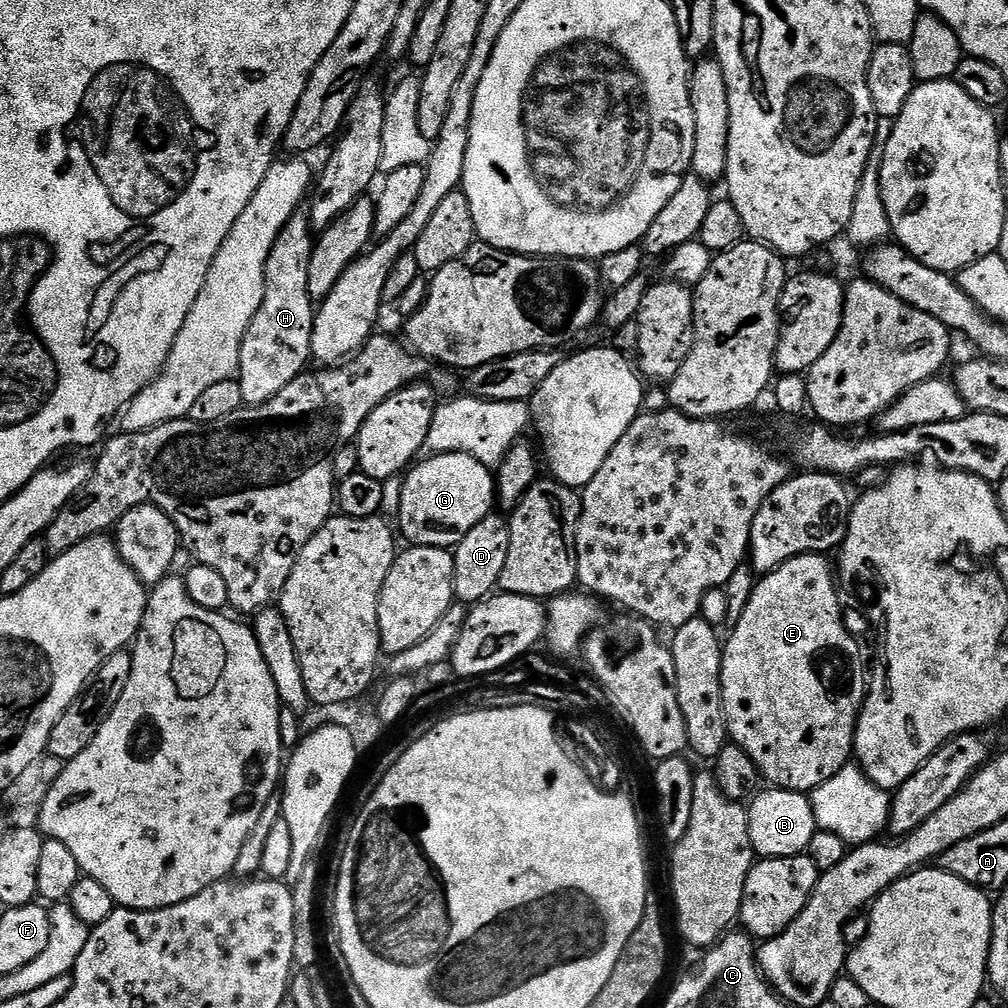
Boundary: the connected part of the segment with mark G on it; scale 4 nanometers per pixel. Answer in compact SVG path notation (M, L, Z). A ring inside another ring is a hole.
M461 452L428 456L413 463L403 477L400 486L400 514L398 517L400 528L398 524L398 532L403 539L405 536L409 540L407 543L412 546L451 549L458 542L462 542L462 538L466 538L466 534L470 534L470 530L478 526L482 518L490 515L496 503L496 482L489 465L478 462Z

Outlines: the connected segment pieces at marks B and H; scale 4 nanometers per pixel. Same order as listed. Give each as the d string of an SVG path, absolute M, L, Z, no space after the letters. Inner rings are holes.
M768 786L757 791L747 805L747 809L750 822L750 842L753 853L757 857L782 858L807 853L810 838L814 838L818 829L812 801L805 793Z
M301 210L282 226L282 234L278 234L270 258L266 258L262 306L242 338L240 351L238 379L245 405L274 398L282 386L290 386L290 382L309 367L314 301L309 292L308 274L313 243L312 223L307 211Z

